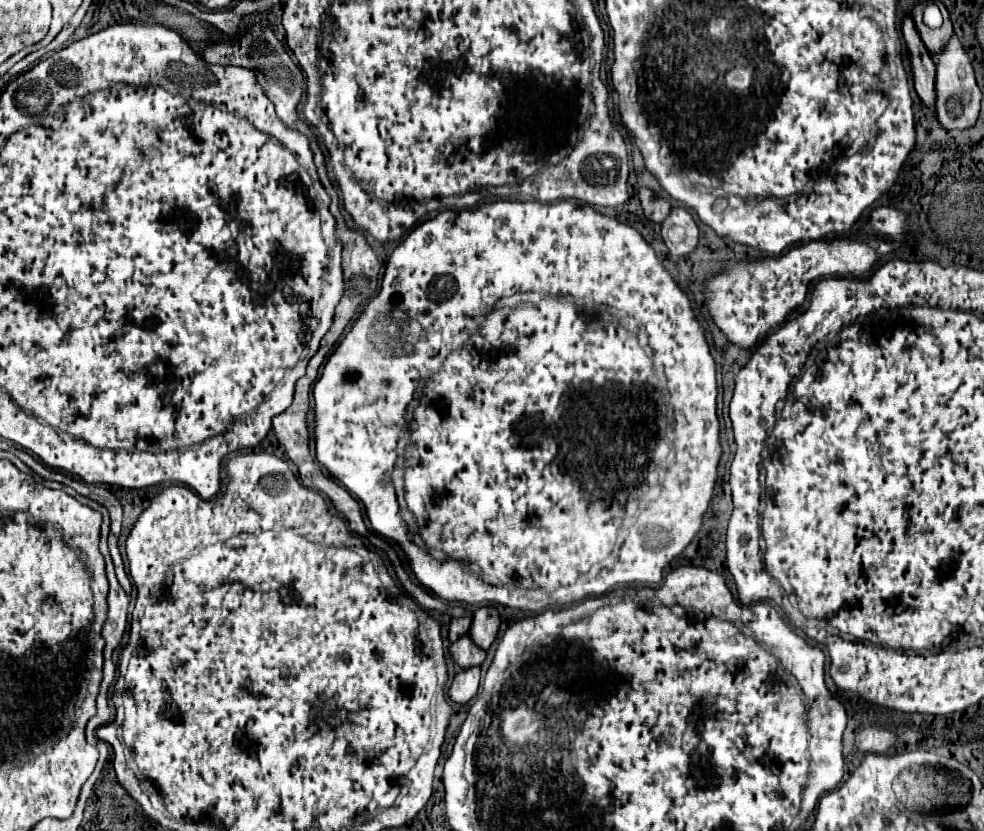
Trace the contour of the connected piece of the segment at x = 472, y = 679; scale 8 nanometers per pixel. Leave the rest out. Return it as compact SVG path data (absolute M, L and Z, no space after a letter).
M469 668L469 670L461 670L451 688L449 688L449 698L451 702L457 702L457 704L467 704L469 700L475 698L477 690L479 690L479 668Z

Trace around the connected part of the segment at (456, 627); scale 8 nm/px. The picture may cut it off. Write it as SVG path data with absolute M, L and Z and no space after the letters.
M471 612L463 618L453 618L451 624L449 624L449 640L455 642L461 636L465 636L469 632L469 626L471 626Z

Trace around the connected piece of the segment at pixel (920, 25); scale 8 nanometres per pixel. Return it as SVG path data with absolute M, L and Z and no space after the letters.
M919 2L913 10L913 22L915 22L917 32L919 32L921 40L925 42L925 48L929 50L931 56L935 56L935 52L941 52L941 46L945 46L953 36L953 26L951 26L951 20L949 20L949 14L947 14L945 6L941 6L941 12L943 12L943 26L939 30L931 30L923 22L923 4Z

